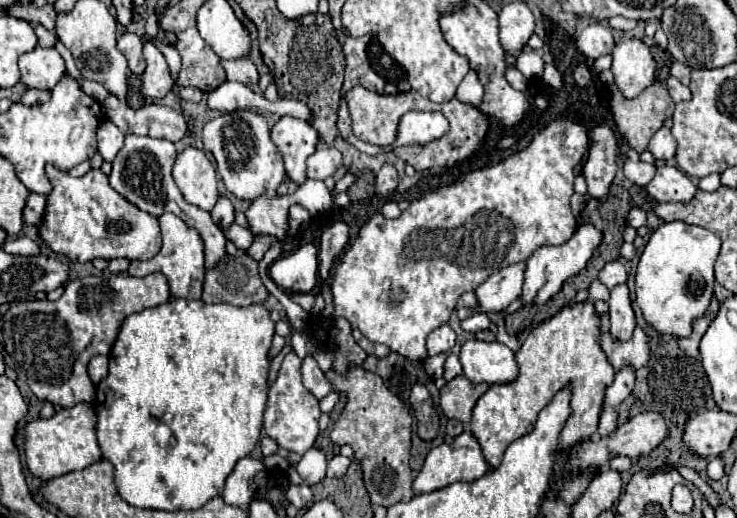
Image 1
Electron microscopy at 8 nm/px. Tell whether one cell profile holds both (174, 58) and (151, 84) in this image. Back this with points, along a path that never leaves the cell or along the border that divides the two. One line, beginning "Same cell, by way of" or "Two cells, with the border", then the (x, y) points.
Two cells, with the border (144, 41), (152, 42), (164, 54), (164, 57), (166, 58), (168, 65), (170, 66), (172, 77), (175, 80)

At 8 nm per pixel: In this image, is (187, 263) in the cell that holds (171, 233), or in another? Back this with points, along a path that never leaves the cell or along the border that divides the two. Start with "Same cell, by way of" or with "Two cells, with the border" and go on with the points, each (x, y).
Same cell, by way of (186, 246)

